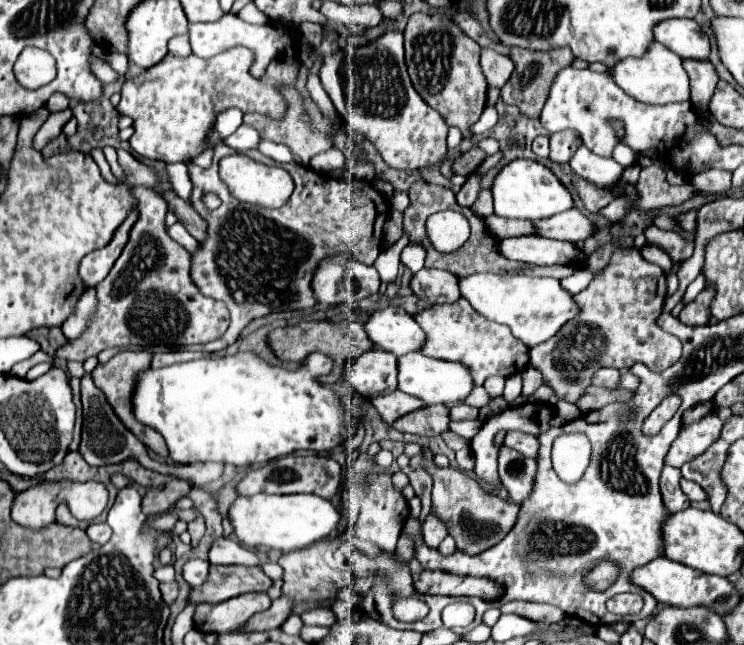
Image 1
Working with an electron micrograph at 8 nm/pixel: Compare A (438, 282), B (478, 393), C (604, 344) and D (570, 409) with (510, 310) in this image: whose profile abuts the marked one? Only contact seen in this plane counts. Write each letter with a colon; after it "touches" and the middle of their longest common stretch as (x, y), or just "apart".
A: touches (459, 287)
B: apart
C: touches (563, 325)
D: apart

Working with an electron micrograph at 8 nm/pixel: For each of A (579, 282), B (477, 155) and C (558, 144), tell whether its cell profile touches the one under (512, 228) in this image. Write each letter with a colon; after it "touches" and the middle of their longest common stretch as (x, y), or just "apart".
A: apart
B: apart
C: apart

